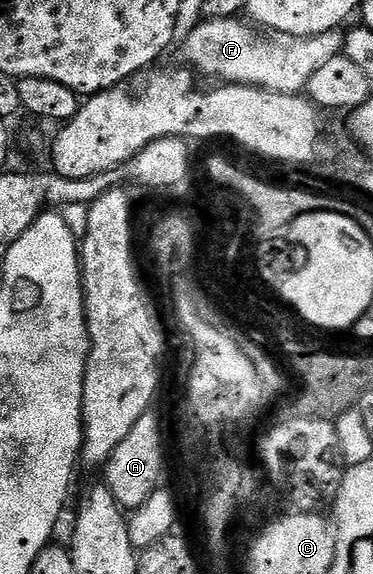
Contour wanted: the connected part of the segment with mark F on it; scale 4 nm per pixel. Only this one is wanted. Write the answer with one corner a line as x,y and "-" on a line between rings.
236,17
204,19
182,44
184,57
189,61
185,62
197,74
217,77
215,80
220,83
256,85
275,93
300,95
307,90
314,71
344,52
346,37
340,29
313,37
291,37
285,33
261,35
251,24
243,25
240,21

